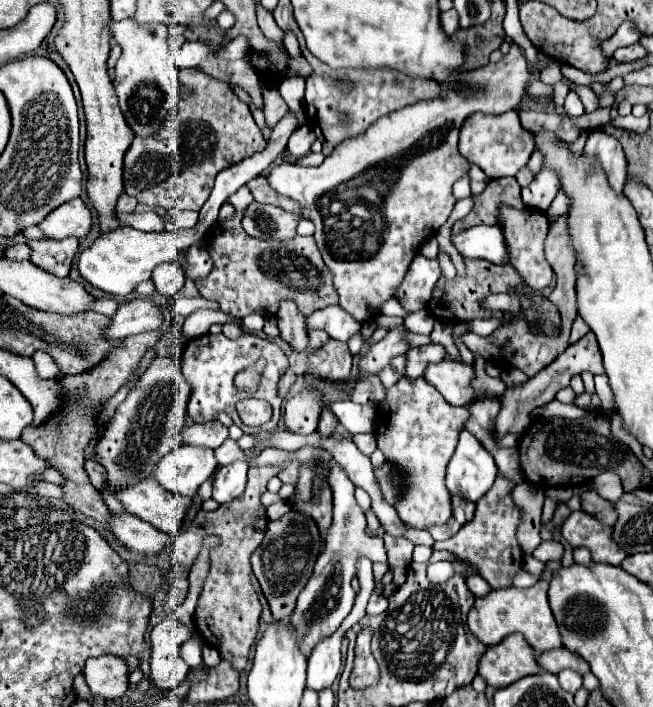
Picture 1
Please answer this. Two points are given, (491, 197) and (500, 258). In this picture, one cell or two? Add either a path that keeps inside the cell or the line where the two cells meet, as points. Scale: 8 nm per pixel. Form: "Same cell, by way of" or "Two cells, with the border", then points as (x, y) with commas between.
Two cells, with the border (453, 234), (460, 233), (462, 232), (462, 230), (468, 230), (468, 228), (472, 228), (472, 226), (498, 224)

